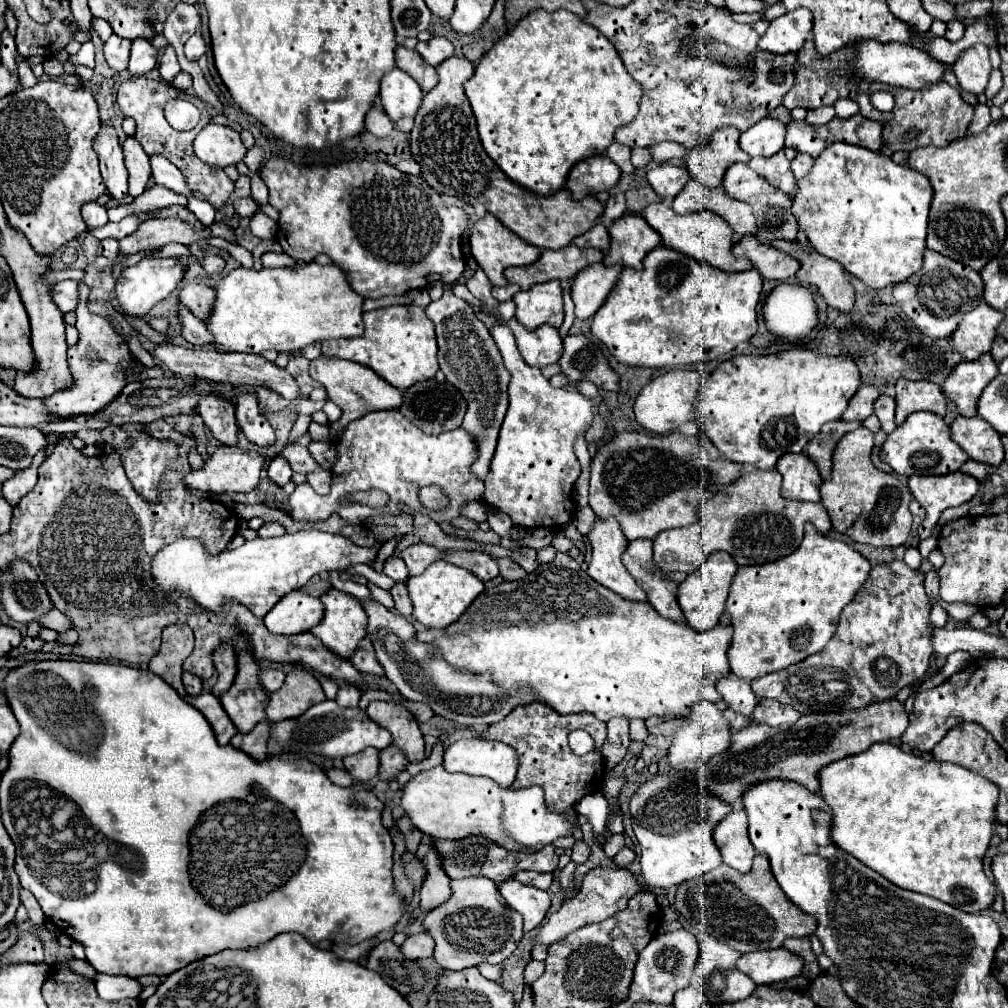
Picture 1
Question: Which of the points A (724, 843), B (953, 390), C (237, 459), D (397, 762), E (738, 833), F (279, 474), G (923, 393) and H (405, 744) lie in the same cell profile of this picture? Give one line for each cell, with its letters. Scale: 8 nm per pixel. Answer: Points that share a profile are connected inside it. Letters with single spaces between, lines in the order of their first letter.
A E
B
C
D
F
G
H

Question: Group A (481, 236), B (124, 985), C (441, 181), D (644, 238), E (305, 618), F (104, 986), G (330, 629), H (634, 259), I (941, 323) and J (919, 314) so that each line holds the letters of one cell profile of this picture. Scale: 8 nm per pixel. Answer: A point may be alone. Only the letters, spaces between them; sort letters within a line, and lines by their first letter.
A
B F
C
D H
E
G
I J

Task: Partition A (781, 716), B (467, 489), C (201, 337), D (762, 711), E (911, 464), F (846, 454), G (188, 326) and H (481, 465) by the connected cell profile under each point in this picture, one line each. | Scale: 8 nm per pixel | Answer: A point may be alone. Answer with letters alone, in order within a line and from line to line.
A D
B
C G
E
F
H

